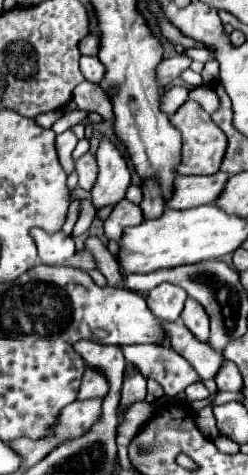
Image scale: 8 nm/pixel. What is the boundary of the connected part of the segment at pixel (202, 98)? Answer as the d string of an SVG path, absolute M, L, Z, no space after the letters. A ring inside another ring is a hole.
M204 84L192 89L189 92L189 98L196 101L209 114L219 108L219 98L210 85Z

